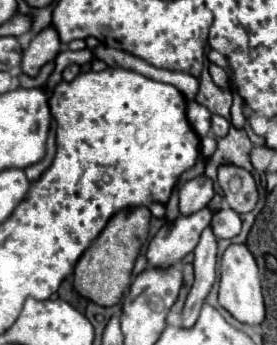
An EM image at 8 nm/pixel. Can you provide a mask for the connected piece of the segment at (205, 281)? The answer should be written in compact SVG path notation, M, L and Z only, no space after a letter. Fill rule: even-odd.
M208 226L202 236L198 246L194 248L194 284L190 288L190 294L186 298L182 316L184 316L184 326L190 328L194 326L194 322L198 320L200 308L204 304L204 298L208 296L210 288L214 286L216 280L216 236L212 232L212 228Z

